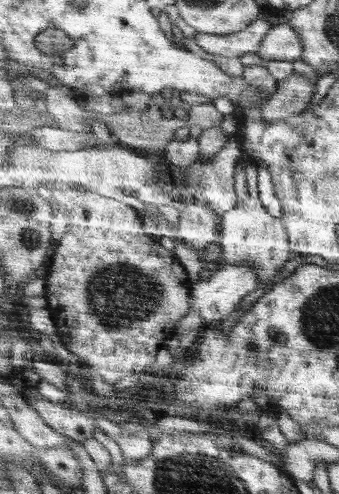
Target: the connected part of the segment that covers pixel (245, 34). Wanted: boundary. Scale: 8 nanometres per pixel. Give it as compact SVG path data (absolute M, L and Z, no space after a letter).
M260 18L246 30L231 35L209 35L199 32L196 41L209 53L228 58L240 57L250 52L259 53L274 27L269 19Z

